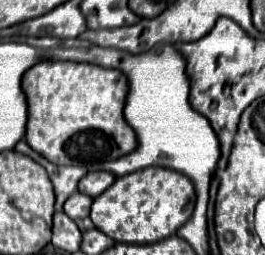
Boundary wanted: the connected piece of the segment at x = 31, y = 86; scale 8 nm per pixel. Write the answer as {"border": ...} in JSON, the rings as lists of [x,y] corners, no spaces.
{"border":[[[42,61],[26,71],[22,89],[28,101],[28,125],[26,141],[32,149],[44,155],[56,165],[94,165],[102,161],[114,161],[138,147],[134,129],[124,119],[124,105],[130,91],[128,79],[118,69],[106,69],[92,63],[76,61]]]}

